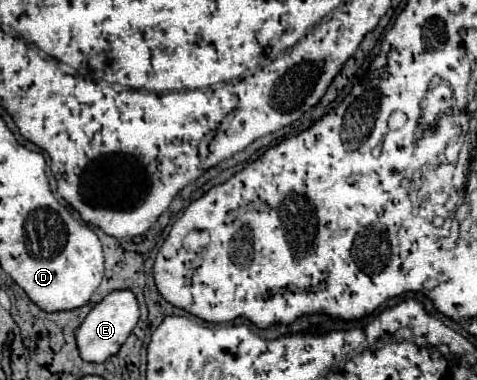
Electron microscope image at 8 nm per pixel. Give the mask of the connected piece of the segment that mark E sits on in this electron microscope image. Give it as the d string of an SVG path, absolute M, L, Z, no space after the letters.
M130 290L110 292L102 302L98 302L88 312L88 316L84 318L84 322L80 324L76 332L76 346L78 346L82 360L96 362L96 364L106 362L110 356L114 356L120 350L120 346L126 342L128 334L132 332L138 320L140 320L140 310L138 310L138 302L134 294Z

